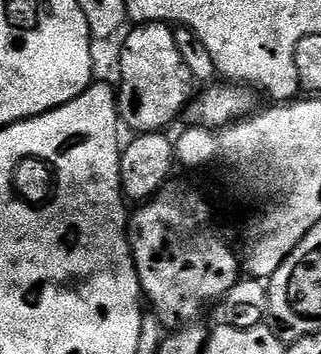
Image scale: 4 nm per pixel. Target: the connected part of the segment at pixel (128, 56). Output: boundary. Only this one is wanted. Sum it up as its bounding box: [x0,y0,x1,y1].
[115,22,195,134]

